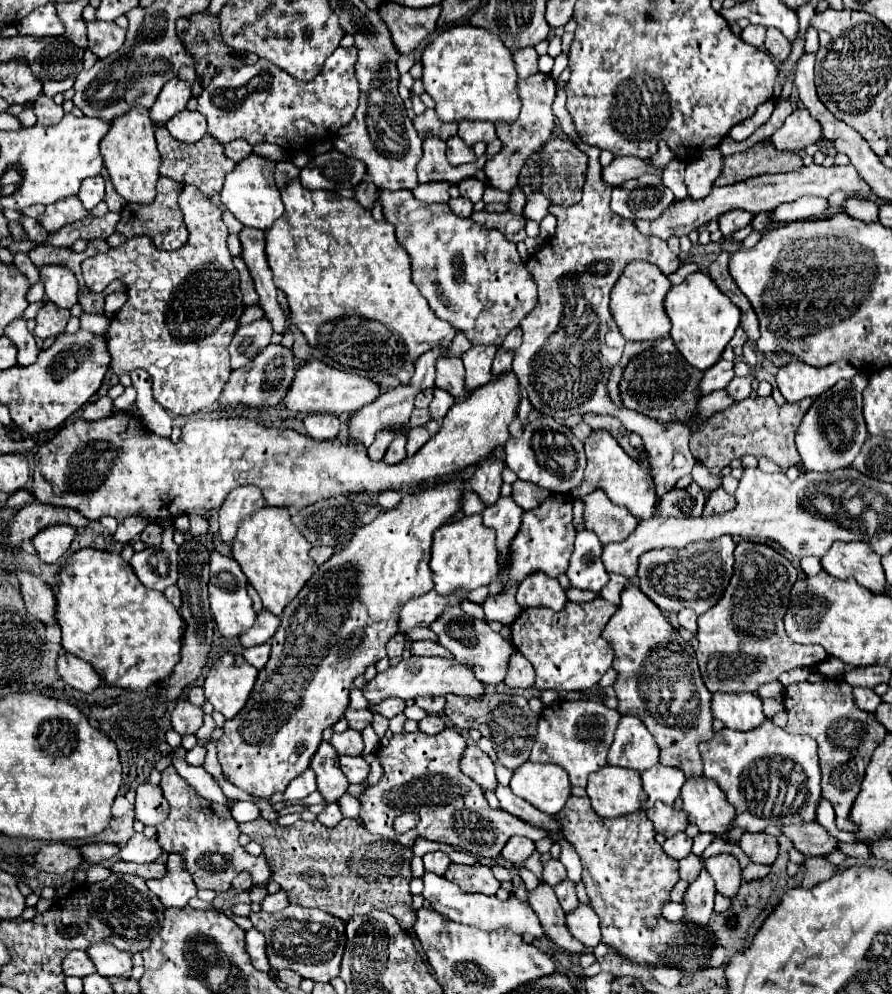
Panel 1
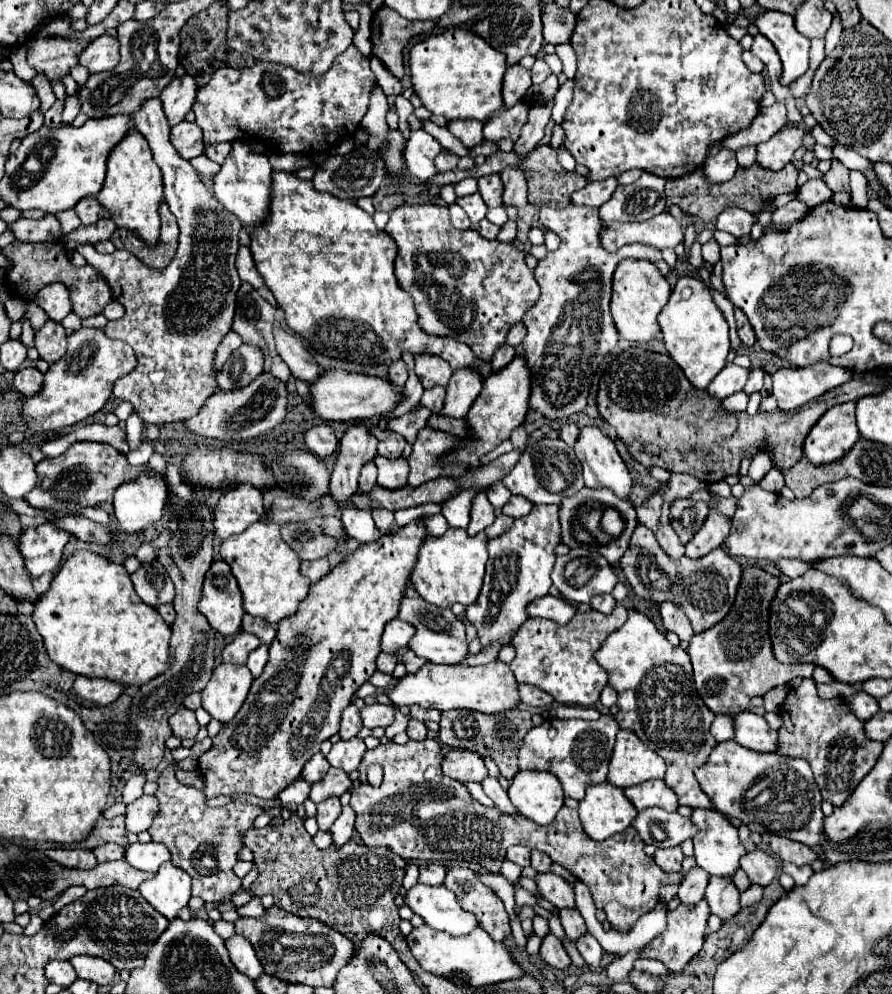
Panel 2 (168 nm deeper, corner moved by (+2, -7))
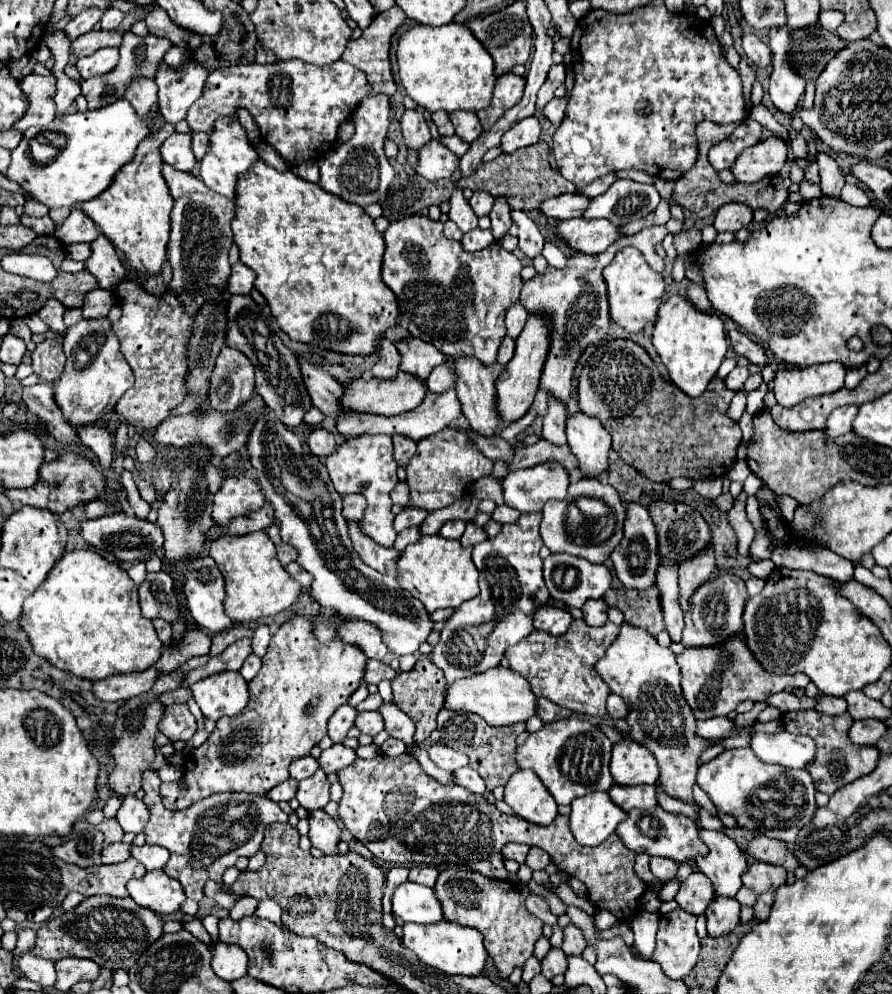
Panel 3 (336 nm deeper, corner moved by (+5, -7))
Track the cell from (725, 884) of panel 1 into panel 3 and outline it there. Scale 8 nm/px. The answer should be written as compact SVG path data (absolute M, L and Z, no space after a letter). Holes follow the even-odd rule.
M719 898L705 912L707 930L711 936L725 936L739 924L739 902L733 898Z

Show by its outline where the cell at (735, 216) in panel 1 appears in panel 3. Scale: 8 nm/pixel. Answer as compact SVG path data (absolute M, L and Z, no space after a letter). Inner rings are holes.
M729 202L717 210L713 226L717 232L737 232L741 228L747 228L751 218L753 218L753 212L745 204Z

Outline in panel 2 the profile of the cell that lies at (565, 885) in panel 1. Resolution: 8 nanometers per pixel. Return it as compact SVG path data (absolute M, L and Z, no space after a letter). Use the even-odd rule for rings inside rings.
M562 910L560 912L560 922L564 926L566 936L576 942L580 936L586 934L586 924L582 922L582 916L578 910Z

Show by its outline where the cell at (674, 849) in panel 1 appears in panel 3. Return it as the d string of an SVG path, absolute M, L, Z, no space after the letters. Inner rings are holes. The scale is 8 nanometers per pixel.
M651 858L651 872L659 878L659 880L671 880L679 870L677 862L671 862L671 858Z

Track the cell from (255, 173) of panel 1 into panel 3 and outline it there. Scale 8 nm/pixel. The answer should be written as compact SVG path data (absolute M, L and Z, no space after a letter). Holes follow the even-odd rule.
M221 118L219 122L215 122L215 132L209 136L209 140L211 140L211 148L209 148L207 156L201 160L201 180L205 182L205 186L215 190L217 194L223 194L225 198L231 198L231 202L235 202L237 178L239 178L239 174L247 172L259 160L259 154L249 144L245 130L241 128L241 124L237 120Z

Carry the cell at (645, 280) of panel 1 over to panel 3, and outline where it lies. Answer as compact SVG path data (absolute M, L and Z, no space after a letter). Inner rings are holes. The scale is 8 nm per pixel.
M637 248L619 250L613 262L603 270L603 278L609 290L607 296L613 322L623 326L627 332L641 332L645 326L653 326L657 322L657 308L663 302L665 282L663 276L645 262L643 254Z

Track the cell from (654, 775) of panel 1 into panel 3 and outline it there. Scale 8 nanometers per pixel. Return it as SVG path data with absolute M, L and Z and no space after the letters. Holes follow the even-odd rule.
M611 786L609 788L609 796L611 800L621 806L625 812L629 812L631 808L657 808L659 800L657 800L657 786Z

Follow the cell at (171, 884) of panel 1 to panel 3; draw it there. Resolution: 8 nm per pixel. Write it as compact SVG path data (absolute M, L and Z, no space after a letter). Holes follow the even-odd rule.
M163 870L147 872L143 878L127 882L127 890L139 906L149 908L159 916L177 912L187 898L183 894L183 886L177 880L169 878Z

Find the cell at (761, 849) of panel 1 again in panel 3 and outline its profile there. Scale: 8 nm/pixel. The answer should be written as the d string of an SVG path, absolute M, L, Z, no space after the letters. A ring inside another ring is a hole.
M753 862L743 874L743 886L753 890L755 894L763 894L771 888L775 890L781 884L785 884L785 870L781 866L771 866L767 862Z

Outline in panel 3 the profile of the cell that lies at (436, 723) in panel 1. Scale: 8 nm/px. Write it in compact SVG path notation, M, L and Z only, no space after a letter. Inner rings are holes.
M385 702L379 712L383 714L385 720L385 730L389 732L391 738L403 740L407 744L407 748L411 750L415 746L413 734L415 734L415 722L411 722L411 718L407 714L403 714L395 704Z

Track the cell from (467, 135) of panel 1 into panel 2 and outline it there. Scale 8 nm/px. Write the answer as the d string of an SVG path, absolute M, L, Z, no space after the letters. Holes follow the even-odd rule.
M456 118L448 124L448 130L466 146L466 148L472 148L476 144L482 144L484 136L482 136L482 128L484 128L484 122L478 122L474 118Z

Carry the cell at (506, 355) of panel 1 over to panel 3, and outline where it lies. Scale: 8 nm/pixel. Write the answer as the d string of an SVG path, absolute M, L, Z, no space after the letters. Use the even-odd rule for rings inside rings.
M505 336L503 342L501 342L501 346L499 346L497 362L499 362L499 364L507 364L507 362L513 358L513 350L515 350L515 342L513 342L509 336Z

